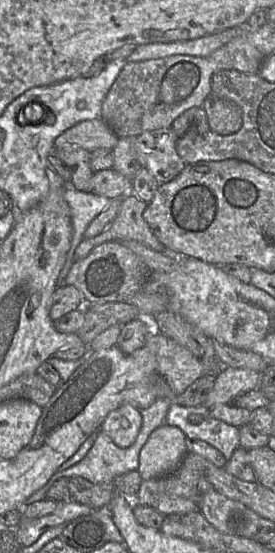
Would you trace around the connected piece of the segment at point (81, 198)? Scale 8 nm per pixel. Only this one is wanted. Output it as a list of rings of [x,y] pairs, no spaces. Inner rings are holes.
[[[66,185],[65,199],[70,207],[71,221],[73,226],[72,240],[68,250],[68,257],[61,269],[57,283],[65,283],[65,279],[74,262],[74,253],[80,242],[83,240],[84,232],[89,224],[110,204],[110,199],[93,192],[77,190]]]

